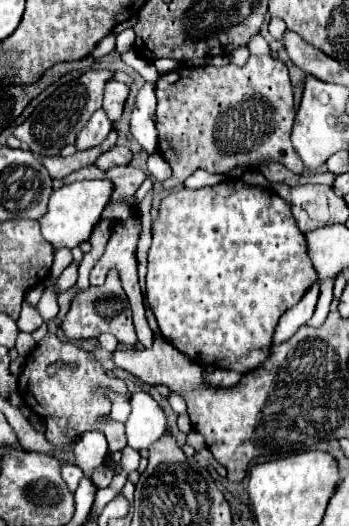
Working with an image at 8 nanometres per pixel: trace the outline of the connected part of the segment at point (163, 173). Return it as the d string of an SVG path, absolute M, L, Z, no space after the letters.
M151 154L149 160L147 160L147 166L149 166L151 176L153 176L155 180L159 180L159 182L167 180L172 175L169 165L159 156L159 154Z

